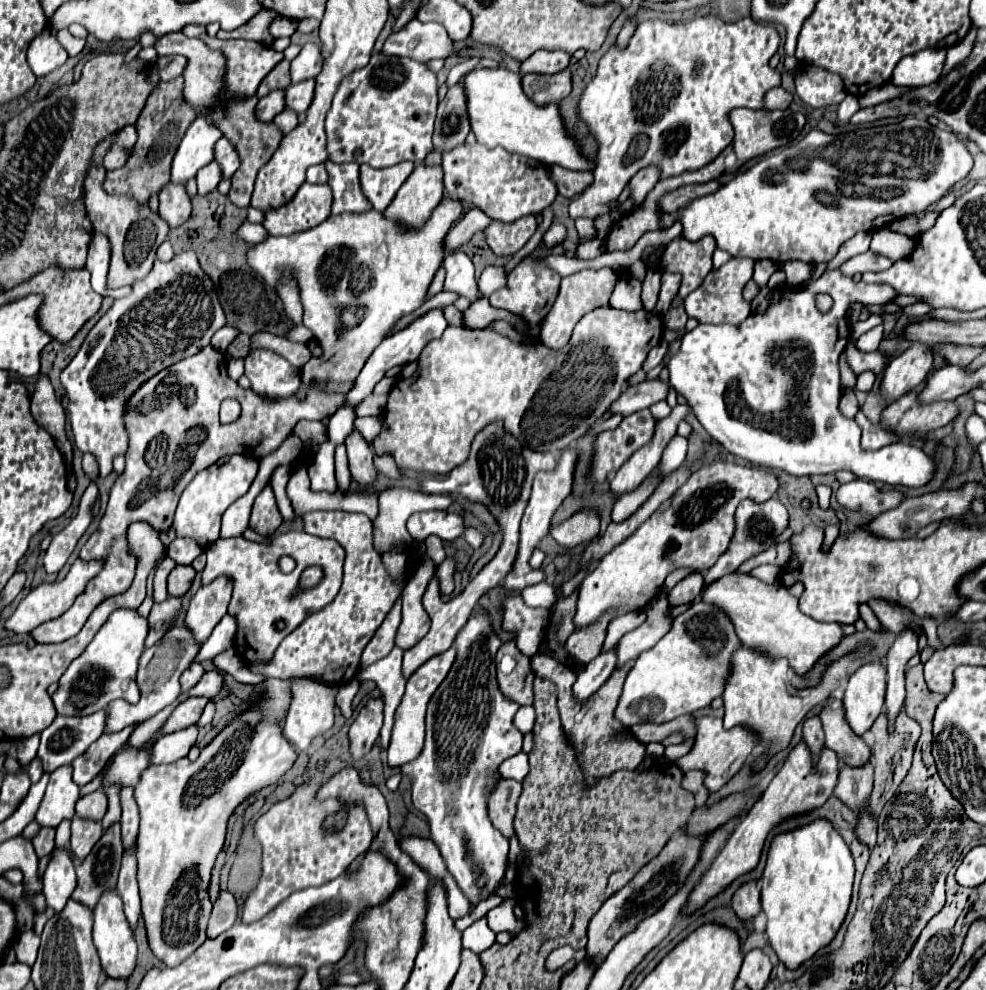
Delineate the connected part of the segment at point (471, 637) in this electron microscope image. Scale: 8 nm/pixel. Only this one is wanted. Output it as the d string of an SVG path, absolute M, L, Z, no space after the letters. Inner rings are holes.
M484 607L474 609L466 625L458 631L454 647L458 651L456 661L452 663L450 673L444 679L442 689L434 693L426 713L426 743L418 759L400 767L404 775L410 777L412 783L412 803L420 809L430 823L432 841L438 845L448 871L456 879L462 893L476 905L480 899L486 899L500 883L506 871L508 861L508 841L502 843L502 833L492 827L486 813L486 791L492 789L494 779L500 777L498 767L504 759L516 755L522 749L522 733L514 729L512 719L520 705L508 701L496 683L496 651L502 645L500 637L494 631L490 613Z

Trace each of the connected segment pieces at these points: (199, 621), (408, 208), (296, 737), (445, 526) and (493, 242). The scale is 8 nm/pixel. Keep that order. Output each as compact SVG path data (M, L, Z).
M216 577L210 585L202 585L192 597L184 623L192 629L198 643L204 643L216 623L226 615L230 593L230 577Z
M416 165L414 173L406 179L406 185L402 185L382 215L406 229L420 229L442 201L442 195L442 167Z
M300 679L292 685L292 705L284 723L284 735L300 749L306 751L310 747L310 743L318 737L324 735L328 729L332 729L334 725L334 713L336 713L336 695L338 695L338 687L328 685L324 681L316 681L316 679Z
M448 511L416 513L408 519L408 531L416 541L424 541L428 535L438 535L442 541L452 541L462 535L474 549L483 543L483 536L478 530L465 527L460 515Z
M534 215L522 217L522 219L514 221L512 225L494 221L488 229L484 229L486 241L496 255L514 255L528 243L528 239L534 235L534 231L536 231Z

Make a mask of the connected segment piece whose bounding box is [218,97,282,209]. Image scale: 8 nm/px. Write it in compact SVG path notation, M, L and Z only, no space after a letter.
M252 97L252 99L244 99L244 101L234 101L230 103L230 111L226 115L226 119L218 125L218 129L226 135L226 139L234 145L236 153L240 153L240 169L234 173L232 177L232 187L230 187L230 193L228 193L228 199L232 201L232 205L236 207L248 207L250 205L250 195L252 195L252 189L254 189L254 179L256 179L256 173L258 169L272 157L272 153L278 149L278 143L282 139L282 133L276 125L272 123L260 123L256 117L254 117L254 107L256 107L258 99Z

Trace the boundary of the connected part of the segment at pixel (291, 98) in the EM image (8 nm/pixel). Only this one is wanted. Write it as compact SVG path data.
M314 79L296 83L296 85L290 85L284 89L286 107L296 111L296 113L304 113L310 107L312 95L314 95Z

